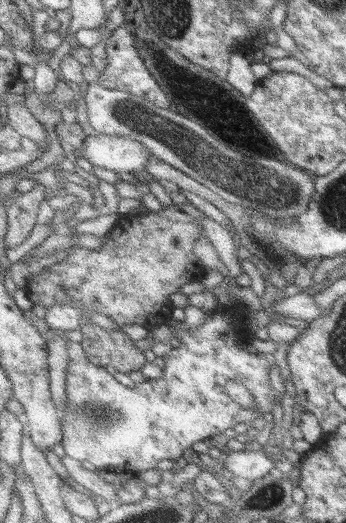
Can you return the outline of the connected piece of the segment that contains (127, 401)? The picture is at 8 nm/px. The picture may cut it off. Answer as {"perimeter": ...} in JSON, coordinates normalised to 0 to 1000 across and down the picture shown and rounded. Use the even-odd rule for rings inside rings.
{"perimeter":[[[630,579],[630,587],[607,598],[595,598],[595,610],[590,618],[581,618],[569,625],[540,625],[540,629],[520,629],[532,614],[491,614],[486,625],[500,635],[503,644],[526,654],[526,662],[514,665],[500,665],[491,673],[471,681],[474,706],[465,723],[442,728],[413,728],[399,732],[384,742],[370,742],[353,736],[335,727],[329,713],[312,711],[301,702],[272,698],[249,686],[251,679],[243,673],[234,656],[199,654],[191,660],[191,669],[197,669],[197,706],[191,706],[191,778],[179,782],[182,792],[179,801],[179,841],[176,849],[191,864],[191,872],[202,874],[208,880],[225,881],[231,887],[260,887],[280,899],[306,897],[309,893],[355,893],[364,901],[382,902],[390,910],[399,910],[408,902],[448,897],[457,883],[468,880],[509,880],[526,874],[552,853],[578,843],[604,845],[616,834],[633,830],[647,830],[656,820],[673,820],[676,815],[688,811],[725,811],[731,805],[746,801],[746,797],[763,793],[763,790],[786,790],[798,767],[806,767],[809,753],[786,742],[777,727],[777,702],[783,694],[783,685],[766,679],[740,679],[717,673],[705,667],[708,658],[723,656],[714,650],[714,641],[720,637],[720,623],[697,614],[697,602],[702,600],[702,587],[688,579],[665,579],[665,583],[642,583]],[[662,725],[676,725],[685,732],[697,732],[723,748],[734,757],[740,769],[737,778],[708,782],[694,772],[682,771],[671,761],[665,761],[653,750],[653,732]]]}

